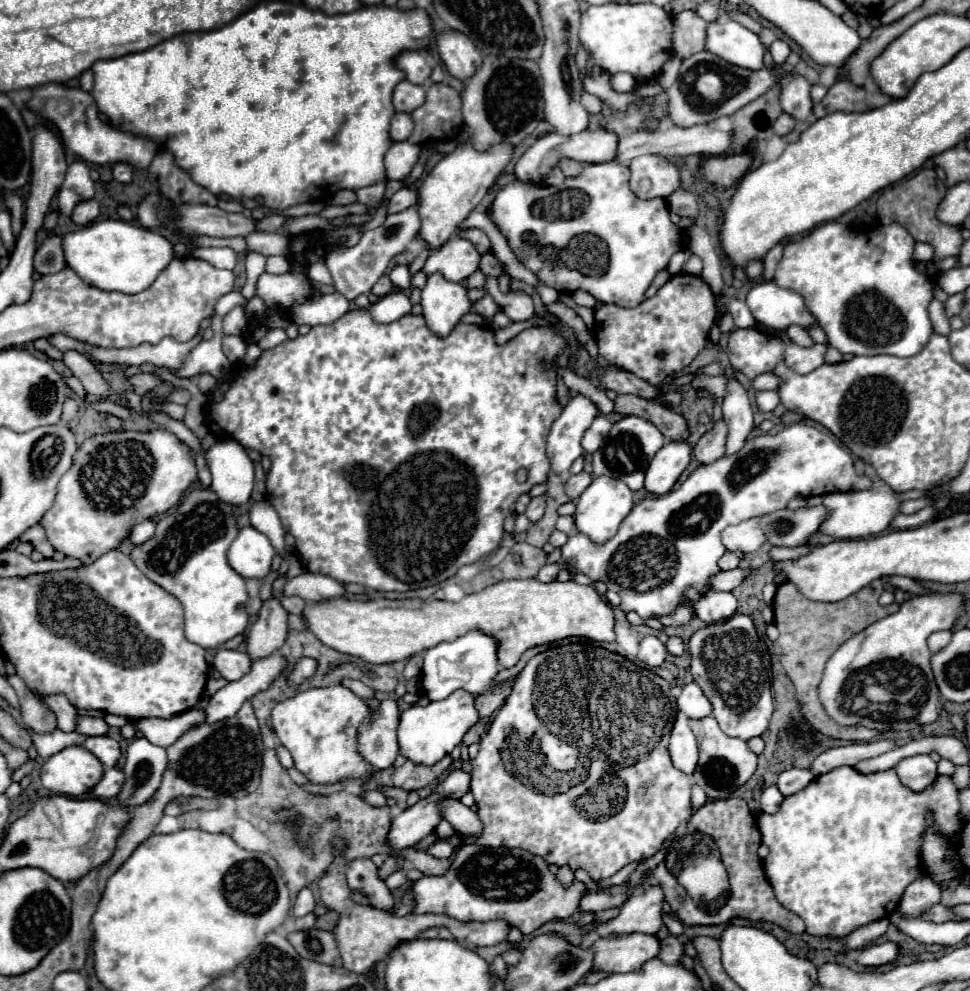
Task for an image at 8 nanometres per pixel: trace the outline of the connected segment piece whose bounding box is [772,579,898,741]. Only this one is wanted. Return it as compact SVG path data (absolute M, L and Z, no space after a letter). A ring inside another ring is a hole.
M880 579L868 583L864 589L860 589L852 597L848 597L844 601L836 601L836 603L818 603L818 601L806 599L788 581L782 583L776 591L772 607L774 607L774 625L778 627L780 637L774 641L774 651L780 657L780 663L786 671L786 675L792 679L792 683L796 687L796 693L800 697L800 709L804 709L804 717L808 717L808 723L816 731L824 733L826 737L846 739L846 741L870 741L870 739L882 735L882 731L878 731L878 729L838 725L826 713L824 705L818 699L818 685L822 679L822 671L824 671L826 661L832 657L832 653L844 641L848 641L852 635L860 633L874 621L878 621L890 613L896 613L896 609L898 609L896 603L892 603L888 607L878 605L878 597L882 595L882 591L884 591L884 585Z

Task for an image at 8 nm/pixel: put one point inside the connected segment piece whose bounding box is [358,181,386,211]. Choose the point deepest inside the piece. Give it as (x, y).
(372, 195)

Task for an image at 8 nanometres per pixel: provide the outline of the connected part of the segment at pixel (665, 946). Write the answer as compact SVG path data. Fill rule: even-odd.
M668 935L666 939L660 941L658 959L662 959L664 963L680 963L682 955L684 955L684 947L674 935Z

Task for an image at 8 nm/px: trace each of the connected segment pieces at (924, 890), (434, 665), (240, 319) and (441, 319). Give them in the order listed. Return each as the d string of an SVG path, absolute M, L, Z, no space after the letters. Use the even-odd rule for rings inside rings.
M924 875L904 891L898 911L906 917L920 917L936 903L940 903L940 887L928 875Z
M470 631L462 637L458 637L456 641L440 643L440 645L424 651L422 687L430 701L440 701L456 689L468 689L470 693L482 695L492 685L492 679L496 673L498 673L496 639L488 637L480 631Z
M234 307L234 309L224 317L222 333L224 333L224 335L240 335L246 325L248 325L248 319L246 319L244 307Z
M432 273L422 287L422 309L428 327L446 337L460 323L460 317L470 313L472 303L466 297L466 287L444 279L442 273Z

